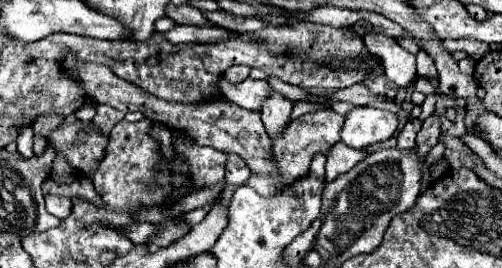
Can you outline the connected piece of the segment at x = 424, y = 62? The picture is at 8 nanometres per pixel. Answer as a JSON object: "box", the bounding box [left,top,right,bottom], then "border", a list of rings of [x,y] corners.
{"box":[416,50,436,76],"border":[[[420,50],[418,54],[416,54],[416,60],[418,60],[418,76],[436,76],[436,64],[434,64],[434,58],[428,54],[428,52],[424,52],[424,50]]]}

